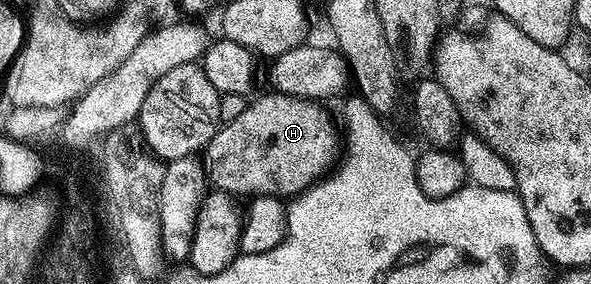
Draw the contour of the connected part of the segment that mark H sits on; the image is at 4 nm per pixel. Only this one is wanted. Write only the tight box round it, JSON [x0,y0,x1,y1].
[209,94,339,196]

